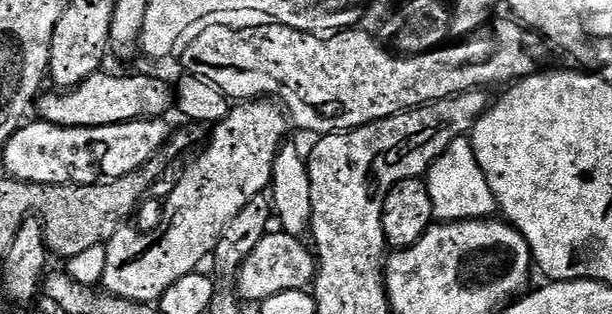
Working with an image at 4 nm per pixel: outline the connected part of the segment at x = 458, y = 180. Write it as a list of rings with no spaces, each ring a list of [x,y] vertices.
[[[461,136],[436,158],[429,172],[424,177],[426,189],[432,198],[434,219],[438,222],[455,222],[457,220],[484,220],[493,217],[496,212],[494,195],[488,186],[480,162],[476,162],[474,147],[467,137]]]

